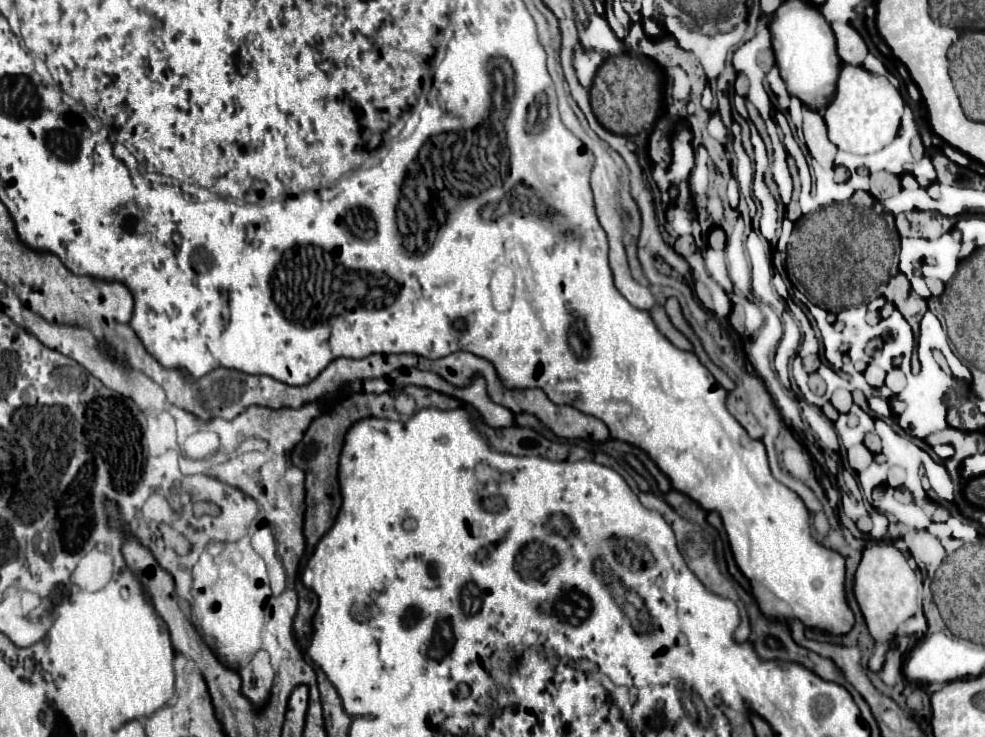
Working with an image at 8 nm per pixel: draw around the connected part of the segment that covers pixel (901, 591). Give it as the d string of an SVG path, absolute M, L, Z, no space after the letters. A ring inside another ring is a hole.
M876 541L864 553L854 577L854 593L860 611L866 619L870 635L876 639L876 649L886 651L900 623L910 619L918 609L916 573L906 563L904 553L890 541Z

